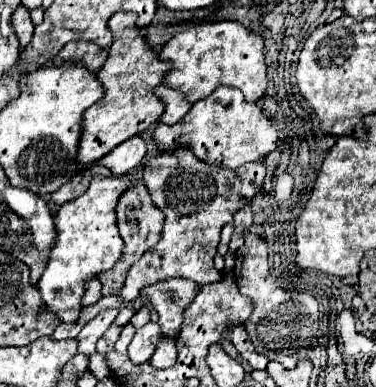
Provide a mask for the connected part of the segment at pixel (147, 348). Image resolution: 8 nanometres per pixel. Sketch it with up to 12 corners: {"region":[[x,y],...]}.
{"region":[[149,321],[129,343],[129,359],[145,363],[155,353],[163,331]]}

